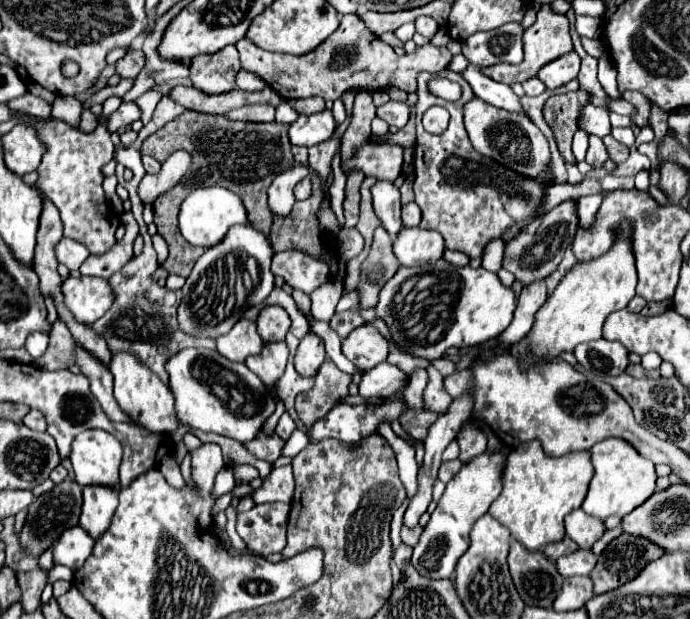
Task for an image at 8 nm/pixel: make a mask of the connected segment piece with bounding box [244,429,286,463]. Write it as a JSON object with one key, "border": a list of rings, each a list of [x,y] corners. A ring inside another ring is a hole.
{"border":[[[262,429],[258,431],[258,435],[256,435],[252,441],[244,443],[244,447],[246,447],[254,457],[264,459],[264,461],[268,461],[268,463],[274,463],[274,461],[282,455],[284,445],[286,445],[286,441],[284,441],[282,437],[278,437],[276,433],[266,435]]]}

